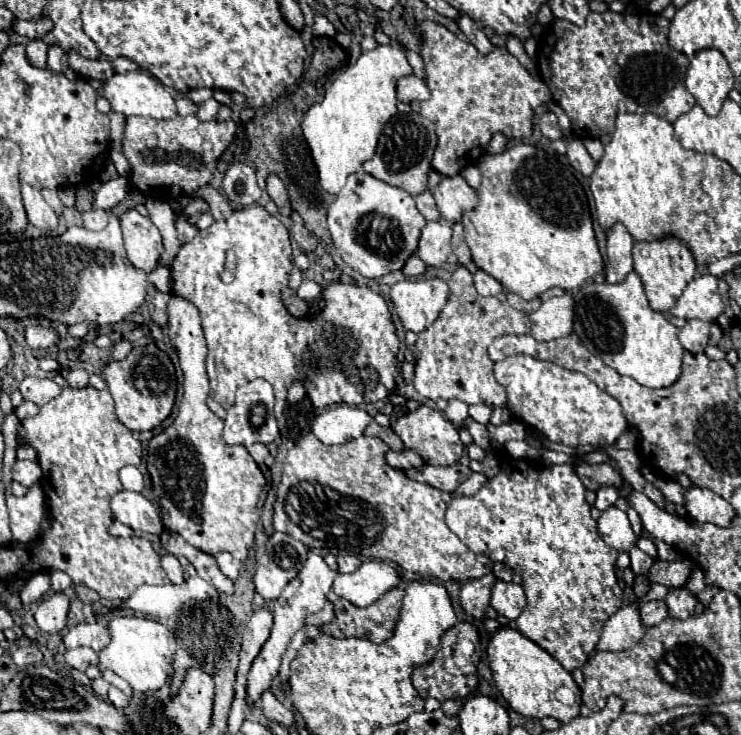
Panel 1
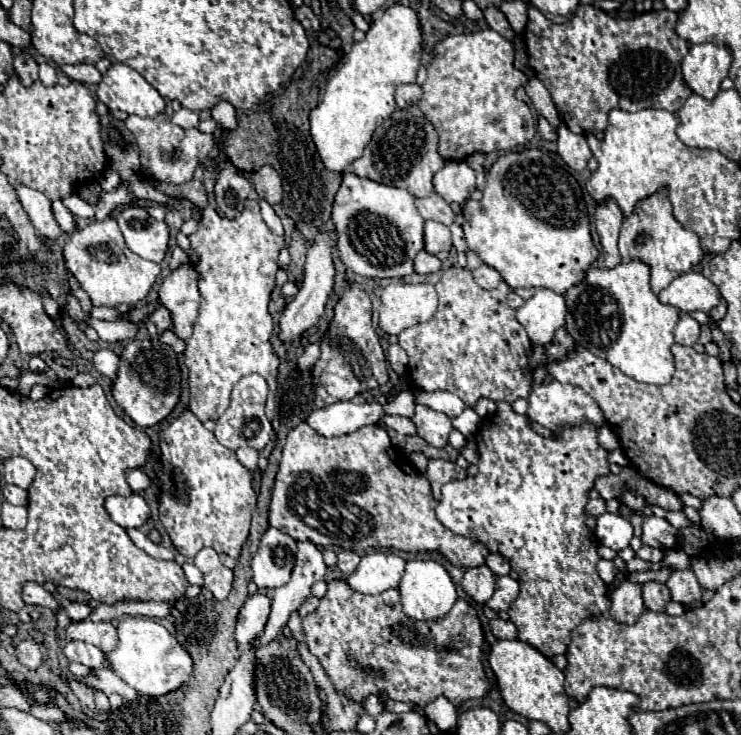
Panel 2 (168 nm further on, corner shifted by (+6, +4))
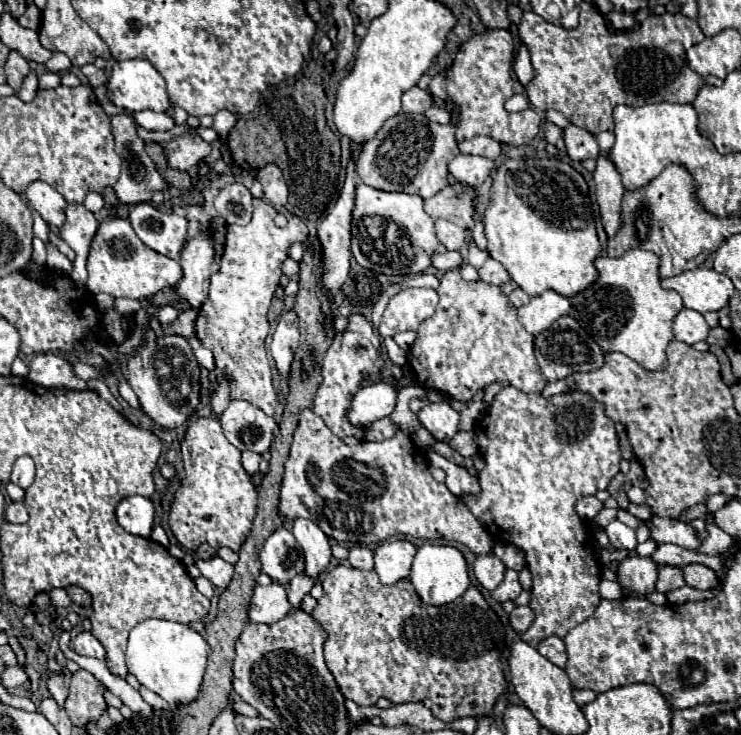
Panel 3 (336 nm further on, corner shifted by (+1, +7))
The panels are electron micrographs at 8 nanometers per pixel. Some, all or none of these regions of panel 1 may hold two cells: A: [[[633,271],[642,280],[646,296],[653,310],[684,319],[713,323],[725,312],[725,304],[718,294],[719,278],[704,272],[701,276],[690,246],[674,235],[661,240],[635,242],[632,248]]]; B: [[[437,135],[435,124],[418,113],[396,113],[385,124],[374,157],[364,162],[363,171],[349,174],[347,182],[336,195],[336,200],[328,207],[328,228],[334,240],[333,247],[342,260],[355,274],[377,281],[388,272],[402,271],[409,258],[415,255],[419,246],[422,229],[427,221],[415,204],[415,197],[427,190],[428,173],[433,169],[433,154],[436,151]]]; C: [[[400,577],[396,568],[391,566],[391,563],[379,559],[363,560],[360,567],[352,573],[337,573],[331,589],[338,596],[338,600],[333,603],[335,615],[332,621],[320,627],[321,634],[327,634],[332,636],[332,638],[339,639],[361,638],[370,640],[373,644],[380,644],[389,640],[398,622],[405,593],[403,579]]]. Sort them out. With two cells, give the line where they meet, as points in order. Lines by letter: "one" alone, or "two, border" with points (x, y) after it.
A: two, border (699, 271), (683, 288), (668, 313)
B: two, border (363, 171), (391, 185), (404, 189), (414, 197)
C: two, border (403, 584), (392, 587), (378, 599), (363, 607), (352, 603), (345, 597), (338, 597)

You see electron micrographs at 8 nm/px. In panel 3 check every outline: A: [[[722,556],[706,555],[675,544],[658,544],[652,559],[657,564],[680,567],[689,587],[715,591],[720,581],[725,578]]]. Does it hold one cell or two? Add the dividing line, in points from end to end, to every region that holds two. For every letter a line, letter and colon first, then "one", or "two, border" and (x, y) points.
A: two, border (682, 569), (692, 562), (706, 564), (720, 580)

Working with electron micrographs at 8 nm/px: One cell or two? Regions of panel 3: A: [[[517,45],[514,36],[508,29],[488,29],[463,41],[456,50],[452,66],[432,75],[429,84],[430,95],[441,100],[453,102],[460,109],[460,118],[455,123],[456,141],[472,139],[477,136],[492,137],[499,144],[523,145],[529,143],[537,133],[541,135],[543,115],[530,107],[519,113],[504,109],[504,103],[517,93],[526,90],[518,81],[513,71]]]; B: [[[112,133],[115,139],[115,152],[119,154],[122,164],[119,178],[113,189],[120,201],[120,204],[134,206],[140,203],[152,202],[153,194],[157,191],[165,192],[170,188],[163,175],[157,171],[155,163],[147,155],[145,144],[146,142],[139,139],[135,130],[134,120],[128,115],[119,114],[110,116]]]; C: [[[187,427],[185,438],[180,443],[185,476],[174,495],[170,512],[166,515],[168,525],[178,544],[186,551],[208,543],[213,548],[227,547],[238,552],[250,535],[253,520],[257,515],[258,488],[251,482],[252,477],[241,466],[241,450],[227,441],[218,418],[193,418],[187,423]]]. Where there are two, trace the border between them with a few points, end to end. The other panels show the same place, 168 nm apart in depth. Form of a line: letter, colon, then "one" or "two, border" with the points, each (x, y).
A: one
B: one
C: one

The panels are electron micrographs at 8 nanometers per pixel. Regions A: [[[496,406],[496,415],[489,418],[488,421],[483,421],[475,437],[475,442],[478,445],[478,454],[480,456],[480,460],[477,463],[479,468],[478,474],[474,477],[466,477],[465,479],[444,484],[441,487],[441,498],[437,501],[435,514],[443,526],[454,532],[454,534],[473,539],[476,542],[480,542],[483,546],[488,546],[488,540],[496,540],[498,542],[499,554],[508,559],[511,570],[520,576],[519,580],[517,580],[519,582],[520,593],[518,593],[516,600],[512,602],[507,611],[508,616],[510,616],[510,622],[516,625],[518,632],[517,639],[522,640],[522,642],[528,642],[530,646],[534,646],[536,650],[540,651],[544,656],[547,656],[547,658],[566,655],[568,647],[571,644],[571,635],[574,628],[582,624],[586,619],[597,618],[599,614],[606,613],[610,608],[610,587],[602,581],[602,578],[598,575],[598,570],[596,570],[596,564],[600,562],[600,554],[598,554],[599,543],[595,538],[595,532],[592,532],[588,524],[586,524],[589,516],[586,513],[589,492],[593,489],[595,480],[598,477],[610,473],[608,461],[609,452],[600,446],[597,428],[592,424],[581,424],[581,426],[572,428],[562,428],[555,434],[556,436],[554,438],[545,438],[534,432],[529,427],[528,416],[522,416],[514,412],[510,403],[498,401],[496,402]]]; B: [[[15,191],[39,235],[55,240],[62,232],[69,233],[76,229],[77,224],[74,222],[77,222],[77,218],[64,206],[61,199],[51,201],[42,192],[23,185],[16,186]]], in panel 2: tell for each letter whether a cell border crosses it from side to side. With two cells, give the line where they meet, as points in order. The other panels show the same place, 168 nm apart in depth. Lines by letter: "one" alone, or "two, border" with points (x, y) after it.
A: one
B: two, border (51, 201), (51, 212), (62, 231)

